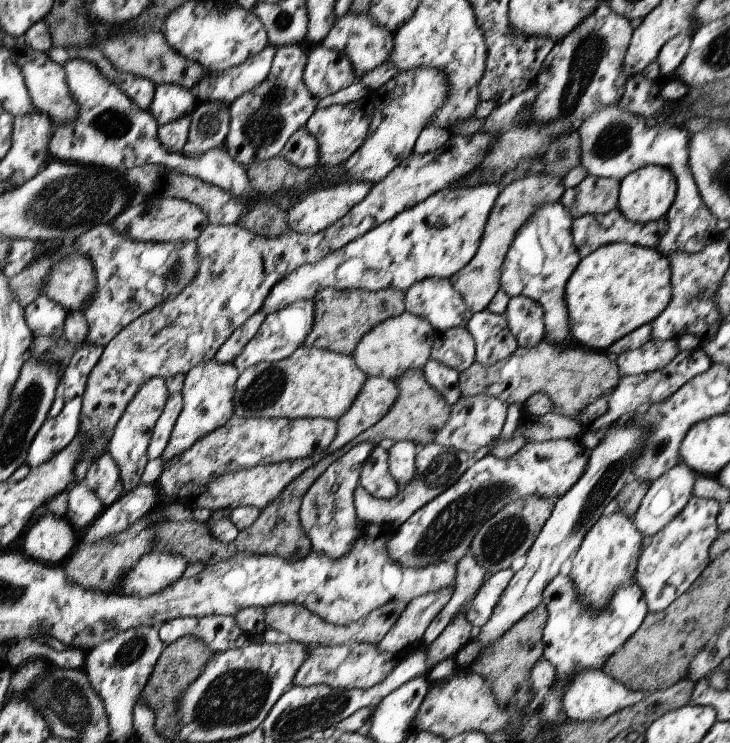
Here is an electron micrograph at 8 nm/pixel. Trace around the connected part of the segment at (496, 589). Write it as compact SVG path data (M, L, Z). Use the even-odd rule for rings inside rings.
M512 569L501 570L491 574L488 580L483 583L476 598L469 604L465 613L468 622L472 626L482 628L490 620L494 608L498 606L498 598L500 598L502 592L508 586L513 574Z

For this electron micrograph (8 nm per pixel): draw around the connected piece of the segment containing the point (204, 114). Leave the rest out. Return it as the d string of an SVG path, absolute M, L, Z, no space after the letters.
M199 102L190 114L190 128L183 151L194 158L220 148L230 134L231 113L224 103Z

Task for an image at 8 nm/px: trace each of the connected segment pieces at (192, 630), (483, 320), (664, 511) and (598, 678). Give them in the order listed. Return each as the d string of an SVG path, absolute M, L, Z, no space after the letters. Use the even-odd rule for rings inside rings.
M235 616L176 617L161 624L159 636L167 646L182 636L194 636L204 642L212 652L240 648L248 643L246 634L237 624Z
M487 308L483 309L468 318L467 329L475 340L474 362L478 364L496 364L519 347L505 314L492 314Z
M680 462L668 470L668 472L662 474L660 478L651 482L648 492L642 499L640 508L638 508L636 514L631 518L638 532L643 536L654 536L666 524L670 524L674 518L678 518L680 512L686 508L688 500L692 498L692 490L694 490L694 482L696 482L697 475L692 468Z
M578 670L576 680L570 678L562 690L562 708L570 722L588 722L589 720L606 720L619 710L634 706L644 698L643 691L630 690L615 681L603 670Z

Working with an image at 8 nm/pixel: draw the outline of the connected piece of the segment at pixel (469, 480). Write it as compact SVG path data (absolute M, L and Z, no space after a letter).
M562 438L528 443L512 458L498 460L482 457L434 500L419 508L386 540L388 556L406 568L438 566L442 562L457 565L470 550L470 544L486 520L496 516L510 501L524 500L538 494L540 498L562 498L580 480L588 464L589 449L579 438Z

